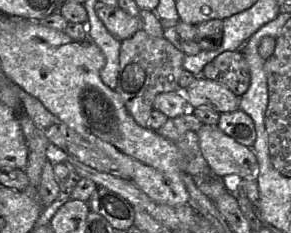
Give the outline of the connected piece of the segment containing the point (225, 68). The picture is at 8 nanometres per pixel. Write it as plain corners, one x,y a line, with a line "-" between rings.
224,51
207,63
201,76
223,84
236,96
241,97
249,88
249,67
238,51

